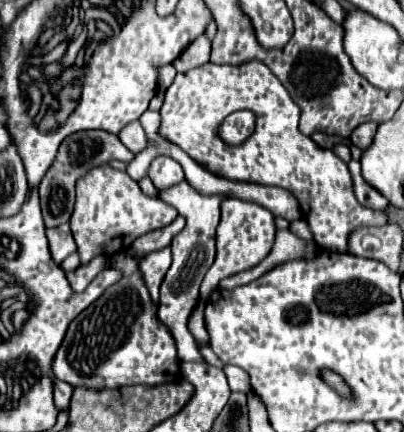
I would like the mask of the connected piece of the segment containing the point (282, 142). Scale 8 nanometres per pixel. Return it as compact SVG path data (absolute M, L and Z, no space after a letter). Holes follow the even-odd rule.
M251 59L241 65L207 63L187 73L177 73L160 109L159 133L189 153L198 164L217 171L225 179L289 189L299 199L315 243L323 249L347 253L347 237L355 227L385 225L387 215L367 209L355 199L347 165L331 149L315 145L311 137L299 131L299 113L301 109L263 61ZM237 109L253 109L257 113L257 127L245 143L233 147L219 139L217 125L229 111Z

